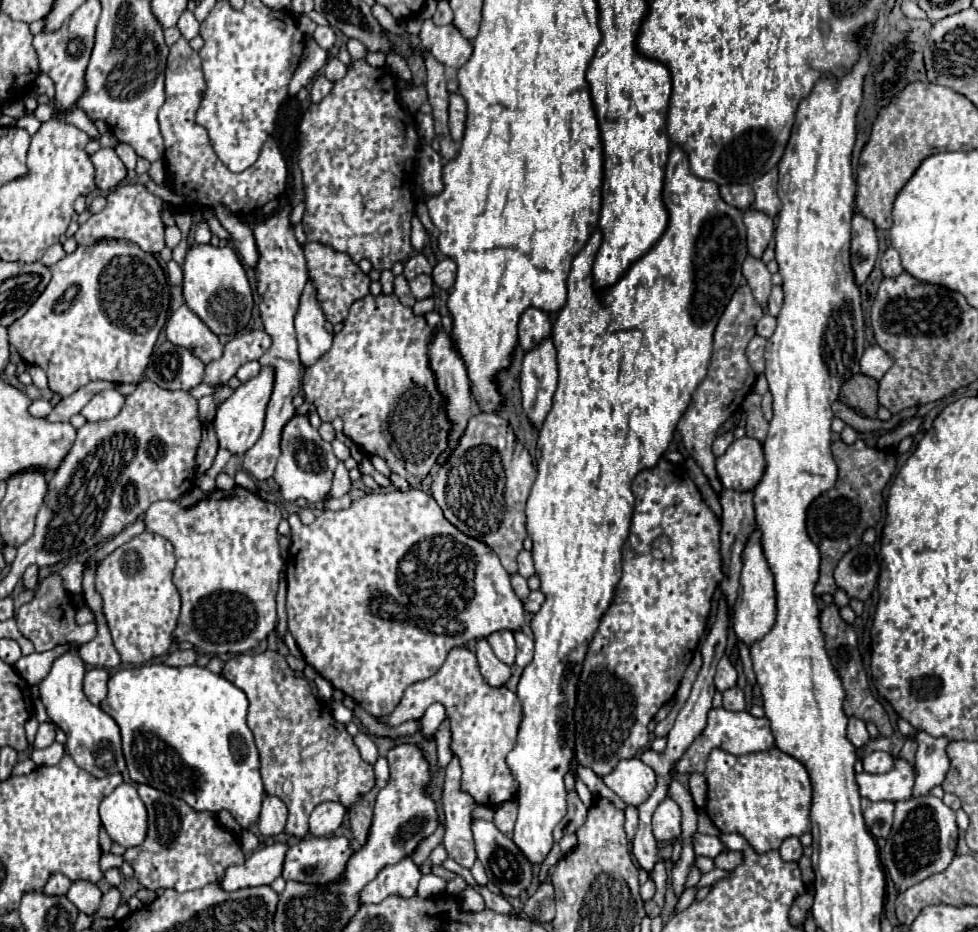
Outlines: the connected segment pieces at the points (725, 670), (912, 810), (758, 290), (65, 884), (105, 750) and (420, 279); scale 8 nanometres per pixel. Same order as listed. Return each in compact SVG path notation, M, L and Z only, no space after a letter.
M723 656L721 660L719 660L719 664L717 664L717 674L715 674L715 686L717 686L717 690L727 690L727 688L731 688L731 686L735 686L735 682L737 682L737 672L735 672L735 668L733 668L733 664L729 662L729 658L727 656Z
M927 794L909 798L903 802L895 802L895 822L891 836L887 836L887 844L881 852L881 862L895 884L897 894L907 888L923 882L925 878L943 872L957 850L959 828L955 824L955 812L947 808L939 798Z
M747 256L743 262L743 276L749 284L749 288L753 290L755 300L767 308L767 296L771 294L771 272L767 270L763 260L757 260L753 256Z
M55 874L55 876L51 876L51 880L45 886L45 894L47 896L63 896L69 890L69 886L71 886L71 880L67 880L67 876Z
M67 650L55 658L49 674L39 682L39 700L43 702L49 718L67 734L65 750L75 760L75 764L89 774L103 778L125 770L125 760L121 752L121 734L115 720L105 714L99 706L93 706L83 694L85 664L77 650Z
M419 274L417 278L413 278L409 282L409 286L411 286L411 292L417 300L425 300L425 298L433 296L433 280L427 274Z

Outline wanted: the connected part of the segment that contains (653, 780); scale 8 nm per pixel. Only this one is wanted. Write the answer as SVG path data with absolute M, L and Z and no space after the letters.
M639 758L621 760L617 768L603 778L603 782L627 804L641 806L657 786L657 776L653 768L645 766Z

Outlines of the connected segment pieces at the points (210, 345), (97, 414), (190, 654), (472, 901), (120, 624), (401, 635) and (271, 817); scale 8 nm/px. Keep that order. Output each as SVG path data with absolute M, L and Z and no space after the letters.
M181 306L171 314L165 326L165 338L175 346L191 350L203 364L219 360L223 354L219 338L187 306Z
M103 390L103 392L93 396L93 400L81 410L81 414L89 422L113 418L113 416L119 414L123 402L125 402L125 396L121 392L117 392L117 390Z
M175 650L167 656L165 664L167 666L189 666L189 664L195 664L195 660L197 660L195 650Z
M465 888L461 894L459 894L459 902L463 906L463 910L467 912L481 912L485 908L485 902L481 898L481 894L477 894L473 888Z
M143 532L129 544L123 544L97 566L97 592L103 598L103 614L107 618L113 642L123 664L141 666L151 658L169 652L173 630L179 618L179 592L171 580L175 568L173 544L163 536Z
M417 488L411 490L395 490L395 492L369 492L363 498L355 500L349 508L329 512L325 510L313 524L303 524L297 513L288 517L291 528L290 538L293 540L288 550L287 558L287 616L291 620L291 634L303 654L307 656L307 664L313 666L325 680L333 684L333 688L341 690L345 696L351 696L361 708L365 708L373 716L383 716L387 712L393 712L399 704L403 692L407 686L419 680L431 678L441 664L447 658L447 652L455 646L463 646L469 640L487 638L489 634L497 630L519 630L523 626L523 602L515 596L509 574L501 566L499 556L485 544L479 542L461 530L457 530L445 516L439 504L431 494L425 494Z
M265 796L261 816L257 822L259 832L263 836L277 836L283 832L285 822L287 822L287 806L275 796Z

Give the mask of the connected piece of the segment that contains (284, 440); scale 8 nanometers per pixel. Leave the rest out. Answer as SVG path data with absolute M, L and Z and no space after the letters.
M295 414L281 432L281 456L277 462L277 474L273 476L283 500L295 502L297 498L305 498L307 502L323 502L331 488L331 476L337 466L337 458L331 450L331 444L325 442L317 428L309 424L309 418L303 414Z

